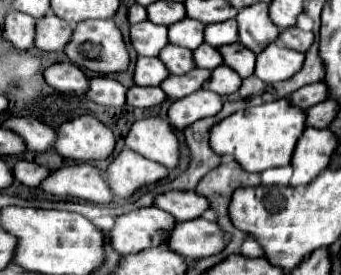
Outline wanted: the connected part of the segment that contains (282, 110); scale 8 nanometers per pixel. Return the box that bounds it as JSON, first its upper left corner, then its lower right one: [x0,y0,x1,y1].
[209,98,305,174]

